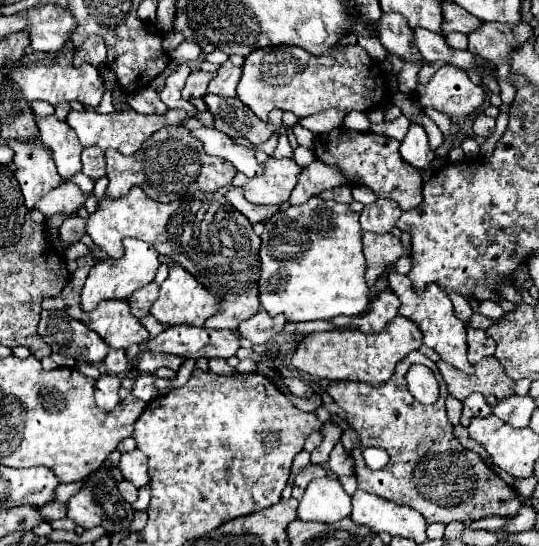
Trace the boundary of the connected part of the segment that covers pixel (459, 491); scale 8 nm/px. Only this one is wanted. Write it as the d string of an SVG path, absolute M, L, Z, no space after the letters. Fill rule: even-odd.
M409 353L397 365L393 377L381 387L363 385L357 381L333 381L325 391L339 407L345 409L345 421L361 437L361 447L351 453L355 459L359 489L385 497L397 505L417 509L427 523L451 523L465 521L467 517L481 519L487 515L511 517L521 509L521 501L515 497L515 491L507 487L487 465L483 465L477 453L463 449L453 437L453 425L445 413L445 399L449 395L447 385L437 365L423 353ZM415 363L429 367L439 381L441 395L433 405L421 405L407 389L405 373ZM365 447L381 447L387 451L389 463L383 467L383 471L373 471L365 465L361 455Z

